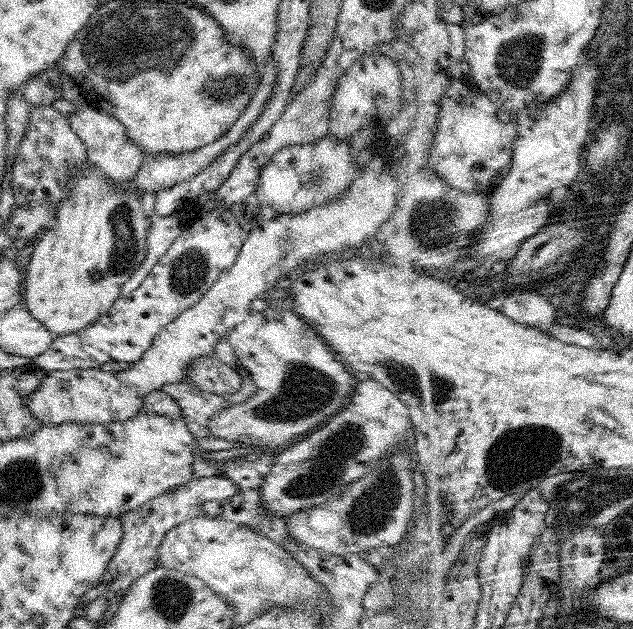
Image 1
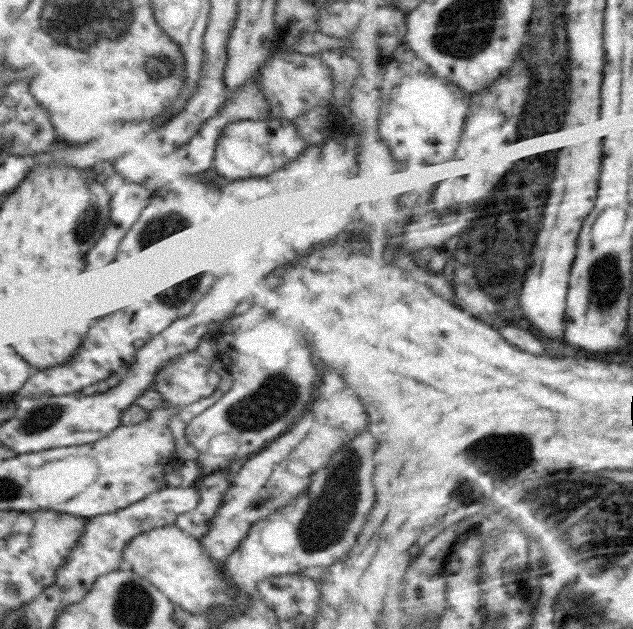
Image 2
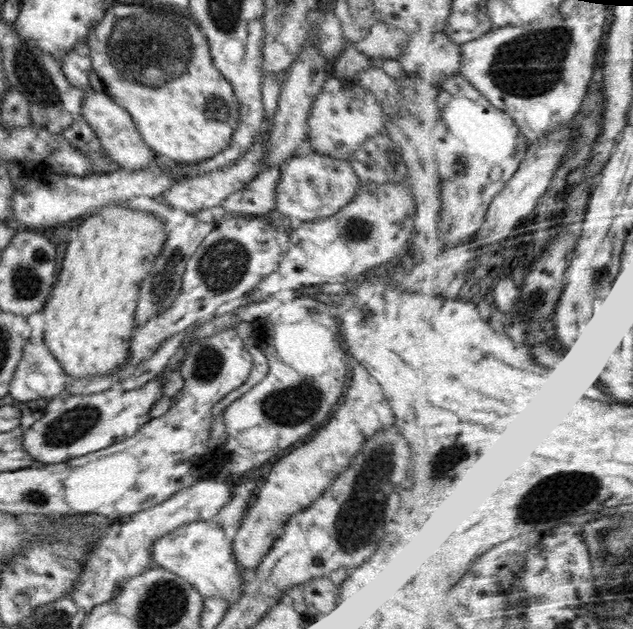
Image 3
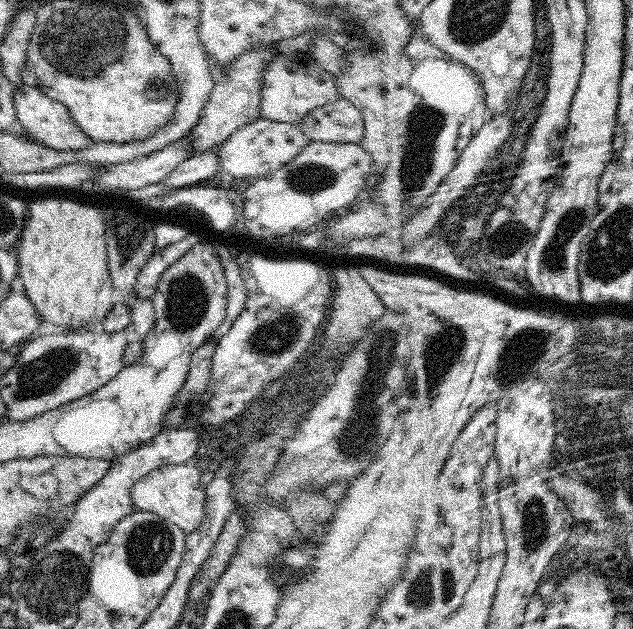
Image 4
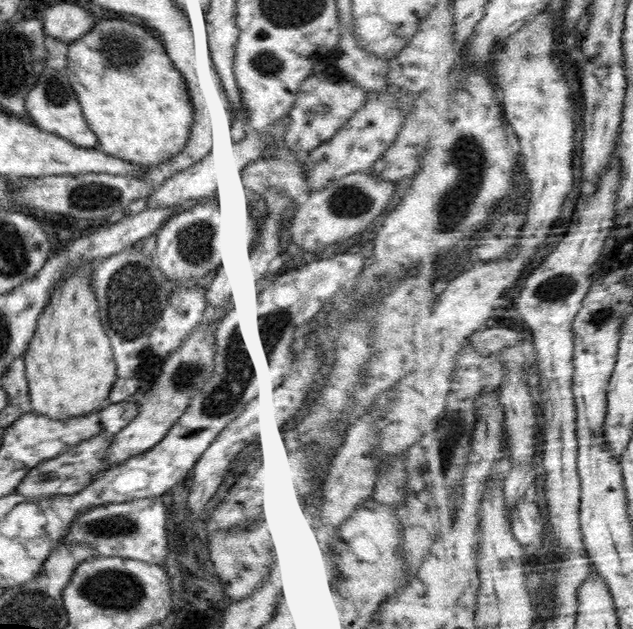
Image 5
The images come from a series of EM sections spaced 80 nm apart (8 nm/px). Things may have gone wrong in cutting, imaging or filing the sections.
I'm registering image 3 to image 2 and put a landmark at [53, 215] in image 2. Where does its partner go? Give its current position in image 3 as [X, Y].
[119, 244]

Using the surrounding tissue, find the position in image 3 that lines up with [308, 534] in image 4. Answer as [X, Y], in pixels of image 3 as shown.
[315, 606]

